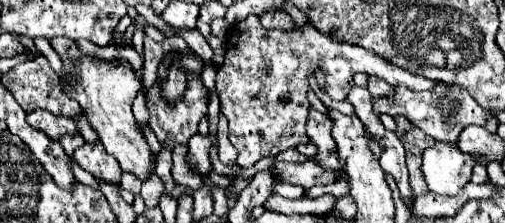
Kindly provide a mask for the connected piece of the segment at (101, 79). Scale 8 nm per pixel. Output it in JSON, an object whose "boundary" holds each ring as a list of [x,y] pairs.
{"boundary":[[[66,37],[51,39],[51,47],[59,53],[63,61],[61,71],[63,93],[81,105],[83,115],[87,117],[93,131],[99,135],[99,141],[103,143],[105,151],[121,163],[121,169],[137,175],[139,179],[145,179],[145,175],[149,175],[151,171],[151,149],[147,145],[147,139],[143,139],[141,131],[137,129],[131,111],[133,99],[141,89],[141,79],[135,75],[131,63],[121,57],[119,63],[117,59],[91,57]]]}

